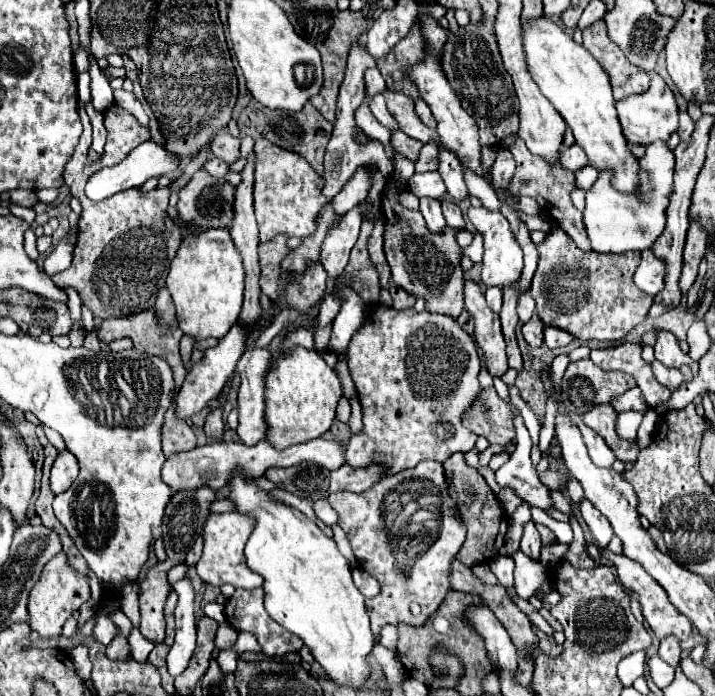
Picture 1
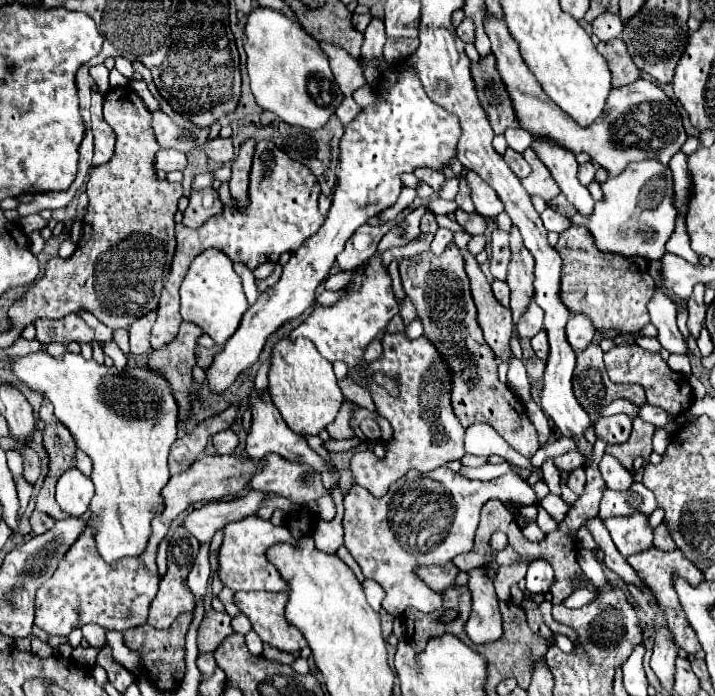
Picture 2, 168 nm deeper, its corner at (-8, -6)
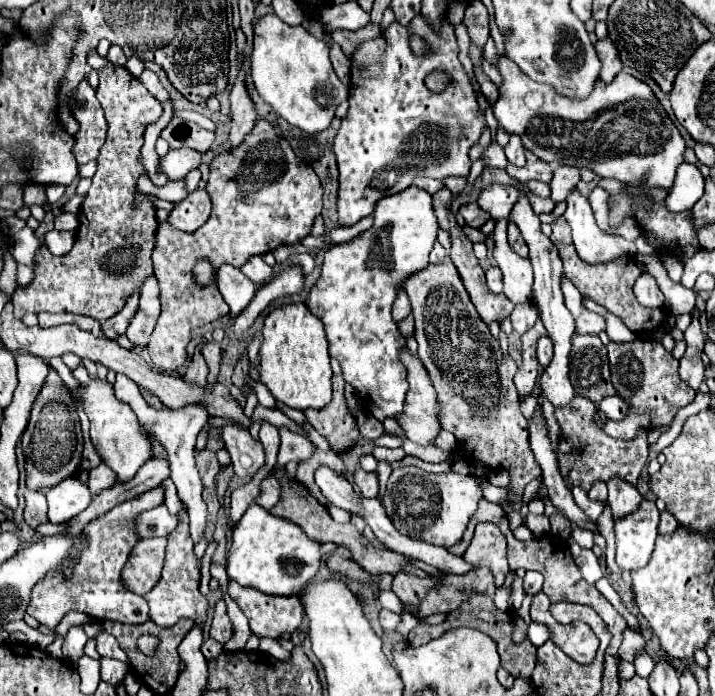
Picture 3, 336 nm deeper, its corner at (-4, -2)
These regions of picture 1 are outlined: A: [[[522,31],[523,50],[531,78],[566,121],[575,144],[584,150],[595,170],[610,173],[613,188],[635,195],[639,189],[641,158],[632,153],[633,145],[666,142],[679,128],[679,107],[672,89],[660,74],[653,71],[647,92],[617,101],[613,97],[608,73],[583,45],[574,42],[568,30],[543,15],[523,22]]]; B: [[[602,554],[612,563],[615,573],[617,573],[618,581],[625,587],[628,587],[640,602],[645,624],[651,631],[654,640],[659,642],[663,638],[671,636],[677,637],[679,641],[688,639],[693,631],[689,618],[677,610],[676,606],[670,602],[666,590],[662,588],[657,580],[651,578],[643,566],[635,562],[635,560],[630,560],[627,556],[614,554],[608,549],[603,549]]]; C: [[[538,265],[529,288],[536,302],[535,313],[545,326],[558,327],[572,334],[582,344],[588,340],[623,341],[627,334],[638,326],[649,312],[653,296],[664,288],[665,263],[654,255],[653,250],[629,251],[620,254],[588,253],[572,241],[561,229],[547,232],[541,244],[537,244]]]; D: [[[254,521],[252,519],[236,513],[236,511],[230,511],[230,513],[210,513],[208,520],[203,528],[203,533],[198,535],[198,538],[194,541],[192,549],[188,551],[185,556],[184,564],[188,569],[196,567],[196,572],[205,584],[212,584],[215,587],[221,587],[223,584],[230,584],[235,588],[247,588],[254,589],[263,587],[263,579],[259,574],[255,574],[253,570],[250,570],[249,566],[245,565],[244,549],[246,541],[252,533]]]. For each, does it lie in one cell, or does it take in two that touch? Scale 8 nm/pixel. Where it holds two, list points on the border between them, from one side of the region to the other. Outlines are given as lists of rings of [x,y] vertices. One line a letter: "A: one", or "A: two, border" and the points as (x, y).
A: two, border (617, 101), (615, 109), (621, 130), (625, 138), (632, 145)
B: one
C: two, border (640, 252), (639, 262), (632, 275), (632, 281), (640, 289), (652, 296)
D: two, border (202, 534), (202, 549), (195, 565)

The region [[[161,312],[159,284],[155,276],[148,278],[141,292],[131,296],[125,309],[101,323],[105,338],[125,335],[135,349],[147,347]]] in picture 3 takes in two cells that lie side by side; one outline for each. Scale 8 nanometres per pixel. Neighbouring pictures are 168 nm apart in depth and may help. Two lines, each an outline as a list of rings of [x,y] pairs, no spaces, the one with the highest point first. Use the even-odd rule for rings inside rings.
[[[152,276],[146,280],[139,292],[136,313],[130,319],[125,332],[125,336],[135,349],[146,349],[160,312],[159,284],[155,276]]]
[[[136,293],[136,295],[131,296],[131,301],[128,301],[125,309],[106,320],[106,322],[101,323],[101,330],[105,338],[114,339],[116,336],[125,335],[130,319],[136,313],[138,304],[139,293]]]

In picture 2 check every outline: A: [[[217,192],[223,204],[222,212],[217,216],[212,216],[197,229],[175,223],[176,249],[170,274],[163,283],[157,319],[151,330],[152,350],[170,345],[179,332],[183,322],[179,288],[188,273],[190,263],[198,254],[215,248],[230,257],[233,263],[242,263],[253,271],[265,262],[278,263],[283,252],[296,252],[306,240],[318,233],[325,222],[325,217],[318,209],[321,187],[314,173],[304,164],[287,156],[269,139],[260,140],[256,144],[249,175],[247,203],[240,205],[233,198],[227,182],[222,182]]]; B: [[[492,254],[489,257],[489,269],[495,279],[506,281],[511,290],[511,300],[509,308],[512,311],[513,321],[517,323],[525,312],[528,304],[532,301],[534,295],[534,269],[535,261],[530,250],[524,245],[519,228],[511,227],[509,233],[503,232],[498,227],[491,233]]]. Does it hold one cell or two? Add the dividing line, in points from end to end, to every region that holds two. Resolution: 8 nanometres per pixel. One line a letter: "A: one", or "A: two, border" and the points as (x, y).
A: one
B: two, border (509, 233), (510, 256), (506, 270), (506, 280)

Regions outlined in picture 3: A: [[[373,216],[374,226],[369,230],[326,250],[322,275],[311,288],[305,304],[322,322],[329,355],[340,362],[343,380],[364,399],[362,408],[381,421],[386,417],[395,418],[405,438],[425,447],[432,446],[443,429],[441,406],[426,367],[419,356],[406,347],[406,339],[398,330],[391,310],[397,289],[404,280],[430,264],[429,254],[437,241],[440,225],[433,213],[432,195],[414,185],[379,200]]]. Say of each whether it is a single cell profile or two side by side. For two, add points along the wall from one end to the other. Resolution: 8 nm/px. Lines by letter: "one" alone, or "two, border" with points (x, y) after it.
A: two, border (405, 347), (398, 350), (398, 358), (406, 368), (408, 386), (403, 407), (394, 417)

